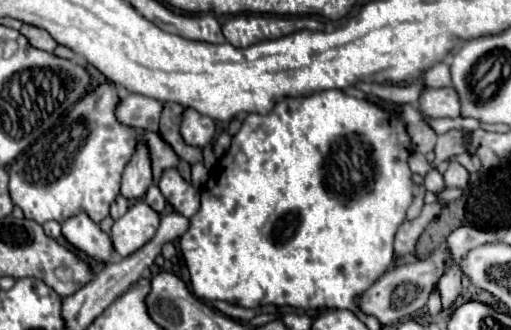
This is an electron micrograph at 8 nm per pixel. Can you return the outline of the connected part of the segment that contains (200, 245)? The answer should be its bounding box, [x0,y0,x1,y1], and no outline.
[180,90,414,310]

